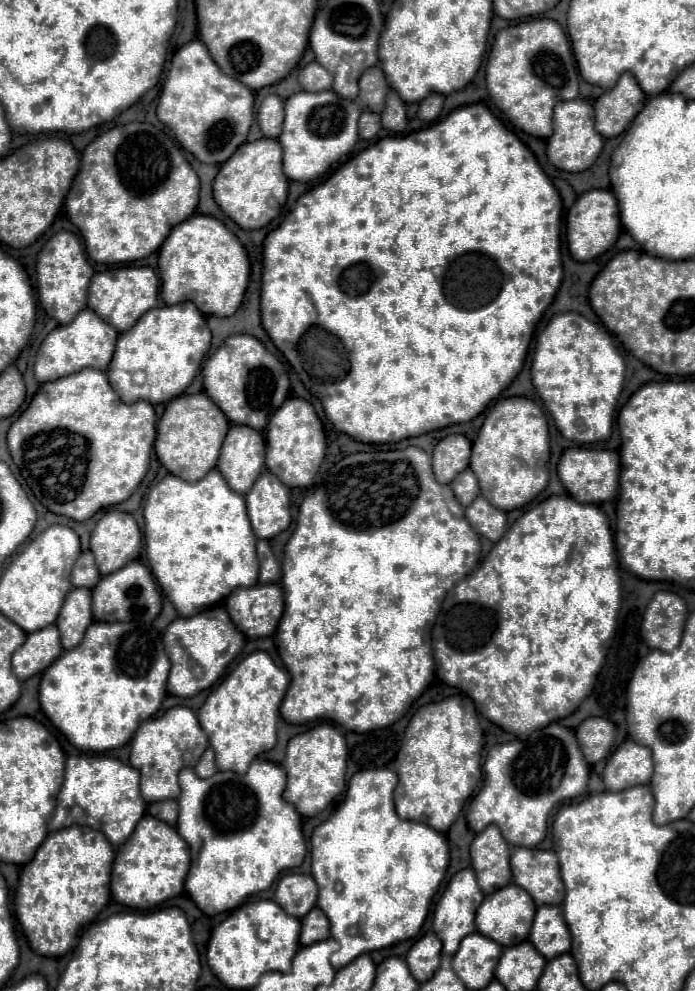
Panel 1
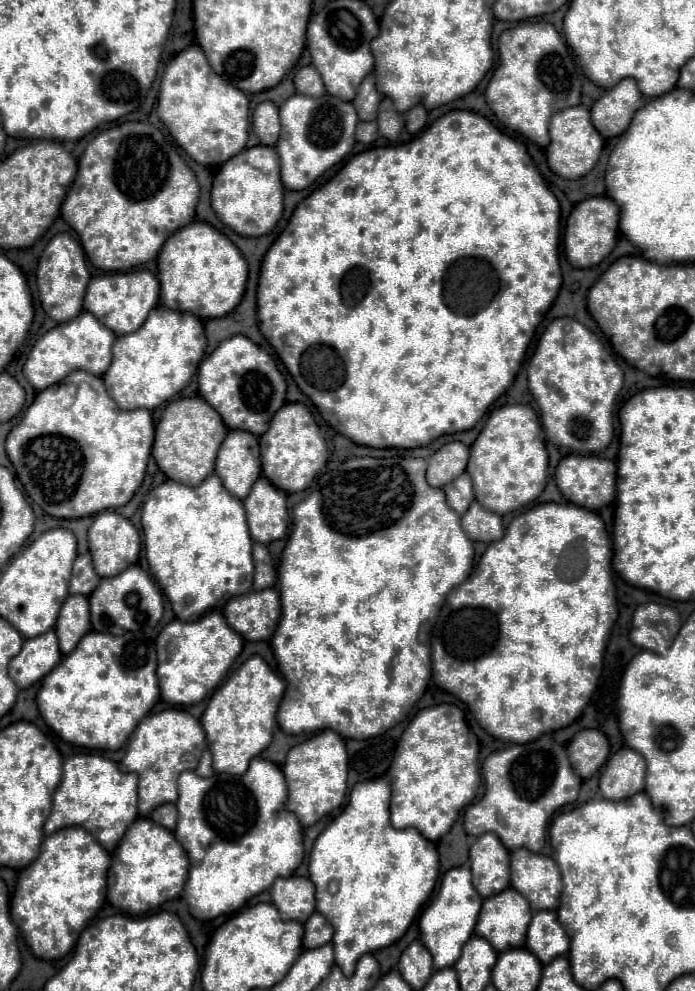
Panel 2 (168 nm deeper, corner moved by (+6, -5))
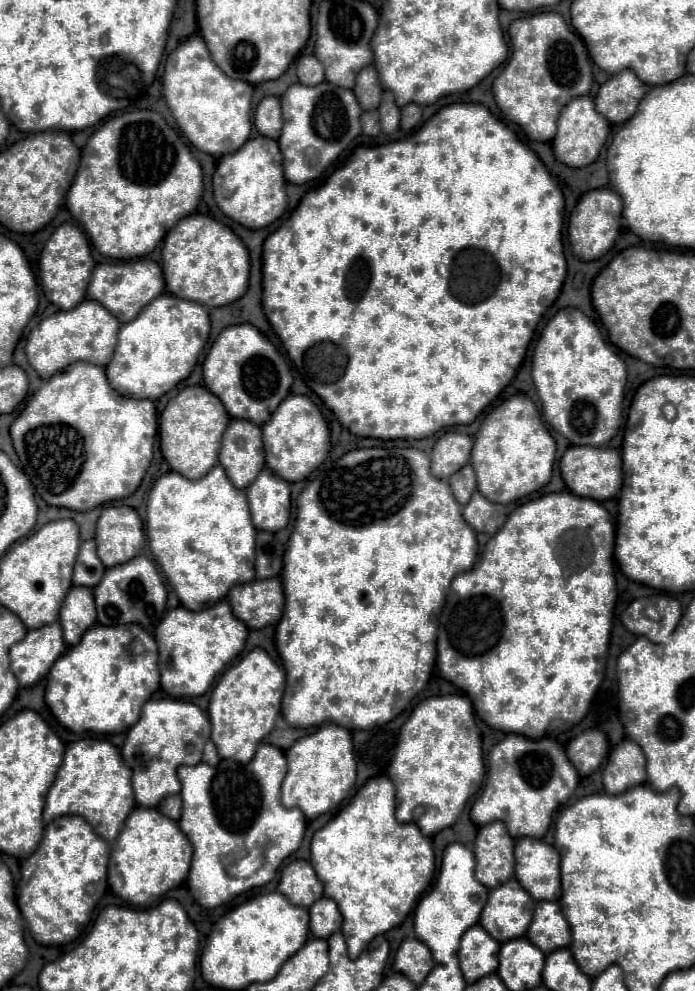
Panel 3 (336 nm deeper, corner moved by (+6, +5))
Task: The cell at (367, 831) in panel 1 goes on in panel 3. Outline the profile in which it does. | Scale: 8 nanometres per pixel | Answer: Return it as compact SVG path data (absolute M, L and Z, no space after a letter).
M387 776L369 778L353 796L353 800L321 830L313 834L311 840L311 866L317 872L325 888L325 896L335 900L343 916L341 934L345 936L349 958L355 960L363 948L379 934L389 932L399 926L407 914L413 910L421 894L429 893L433 887L435 856L431 838L423 836L417 822L401 824L395 818L395 788Z

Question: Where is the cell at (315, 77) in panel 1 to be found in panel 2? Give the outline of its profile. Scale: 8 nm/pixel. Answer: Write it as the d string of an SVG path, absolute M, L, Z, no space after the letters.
M305 66L295 74L295 88L297 92L305 94L305 96L323 96L325 94L325 86L323 80L319 76L319 72L313 66Z

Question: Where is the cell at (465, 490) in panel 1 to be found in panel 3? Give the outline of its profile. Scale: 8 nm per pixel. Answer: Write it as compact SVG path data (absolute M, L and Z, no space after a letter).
M465 464L461 470L457 470L451 478L449 478L449 484L451 484L451 490L453 490L453 496L457 498L457 502L461 506L465 506L471 498L471 494L475 492L477 488L477 480L475 480L475 472L473 472L473 466L471 464Z

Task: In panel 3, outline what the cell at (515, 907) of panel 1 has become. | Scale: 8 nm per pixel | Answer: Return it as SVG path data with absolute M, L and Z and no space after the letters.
M511 878L509 882L489 890L479 924L493 938L497 938L497 942L507 942L525 936L525 930L533 918L533 910L535 900L529 898L515 878Z

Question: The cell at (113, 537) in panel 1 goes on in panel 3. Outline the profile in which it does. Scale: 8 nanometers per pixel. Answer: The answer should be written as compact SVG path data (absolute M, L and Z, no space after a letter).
M129 506L103 508L97 520L95 542L97 556L107 568L135 558L137 554L141 554L145 542L143 522L139 514Z

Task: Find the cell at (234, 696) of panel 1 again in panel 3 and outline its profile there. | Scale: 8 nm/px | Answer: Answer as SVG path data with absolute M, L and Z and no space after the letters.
M253 648L237 664L223 672L211 692L207 708L211 720L211 740L221 758L245 764L253 758L257 744L265 738L277 720L281 696L285 692L285 670L277 666L261 648Z

